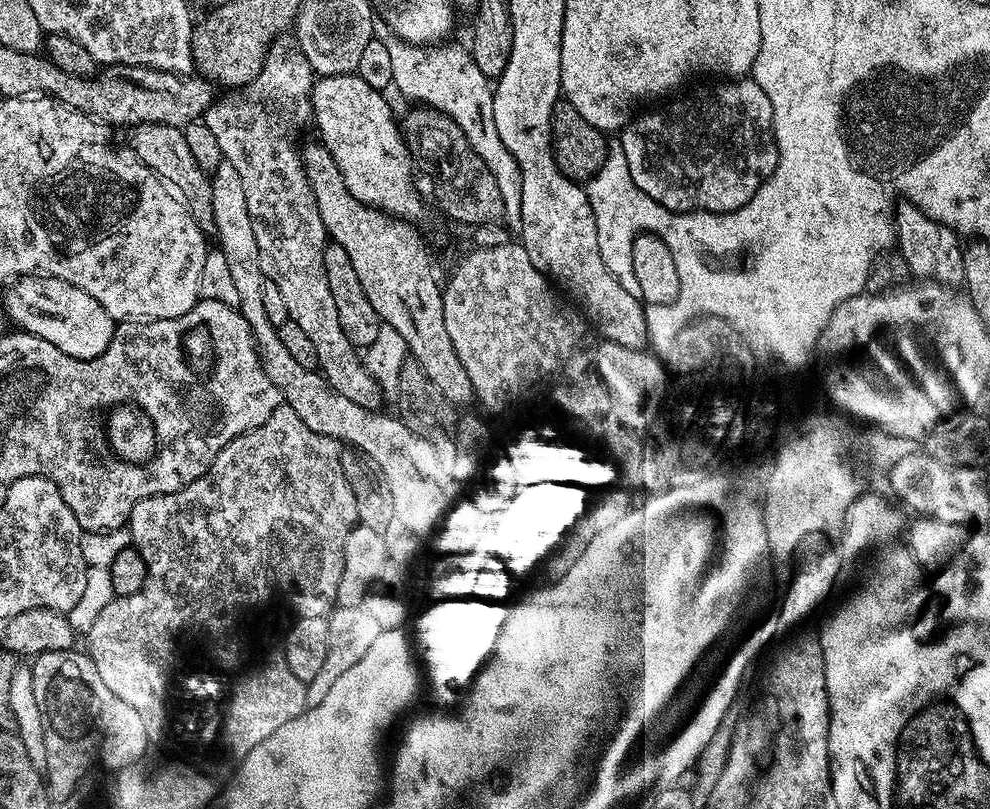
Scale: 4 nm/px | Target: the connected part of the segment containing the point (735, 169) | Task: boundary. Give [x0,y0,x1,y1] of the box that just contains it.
[618,78,778,212]

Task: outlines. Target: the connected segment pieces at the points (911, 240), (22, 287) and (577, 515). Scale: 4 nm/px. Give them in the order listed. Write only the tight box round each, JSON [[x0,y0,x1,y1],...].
[[894,198,964,286],[2,274,116,360],[491,482,589,578]]

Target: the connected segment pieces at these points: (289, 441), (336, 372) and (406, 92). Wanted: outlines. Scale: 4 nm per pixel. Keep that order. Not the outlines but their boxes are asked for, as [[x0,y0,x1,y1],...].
[[86,402,357,773],[202,35,382,409],[383,34,520,217]]

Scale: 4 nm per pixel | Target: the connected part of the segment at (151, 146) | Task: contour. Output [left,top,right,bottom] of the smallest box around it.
[126,124,216,234]

